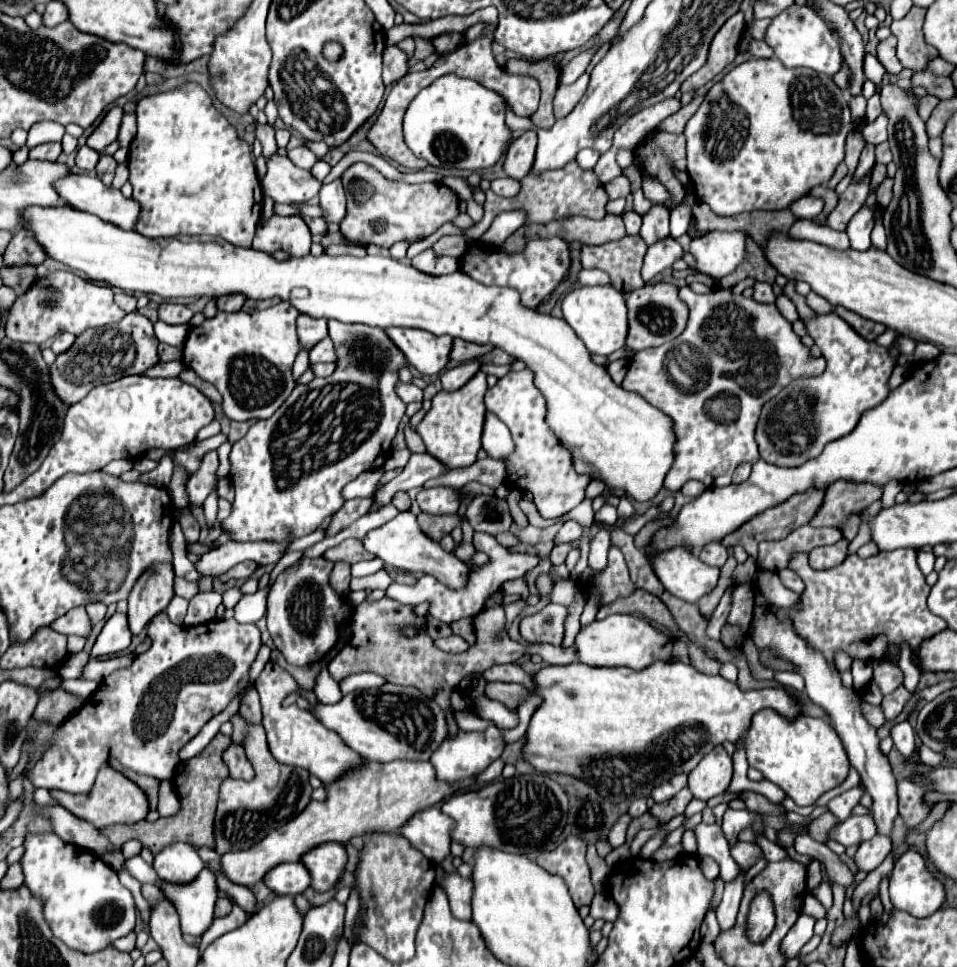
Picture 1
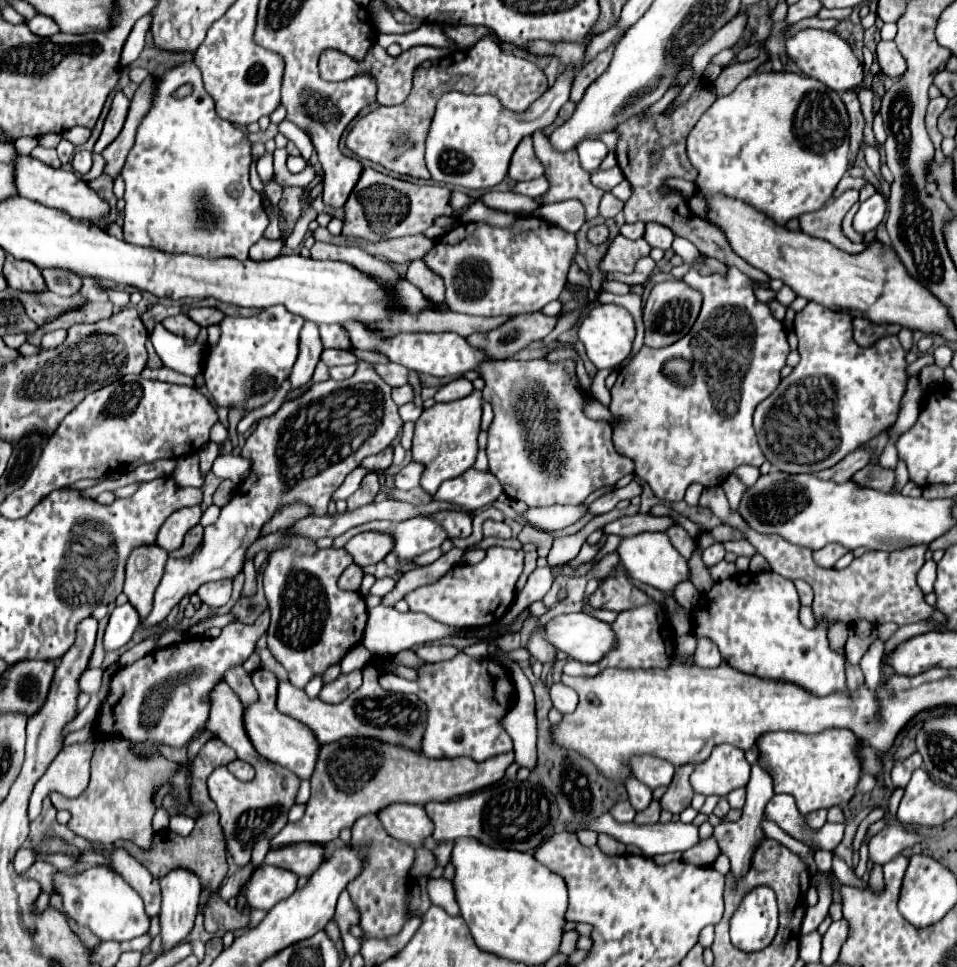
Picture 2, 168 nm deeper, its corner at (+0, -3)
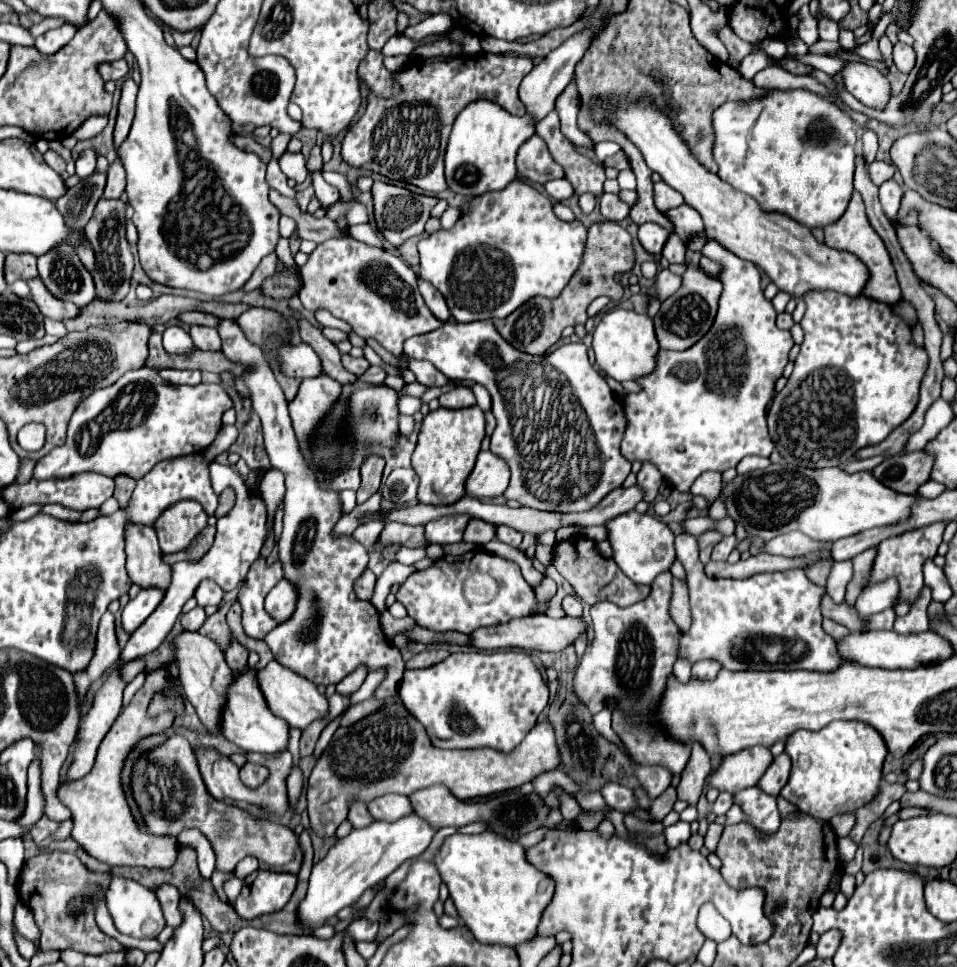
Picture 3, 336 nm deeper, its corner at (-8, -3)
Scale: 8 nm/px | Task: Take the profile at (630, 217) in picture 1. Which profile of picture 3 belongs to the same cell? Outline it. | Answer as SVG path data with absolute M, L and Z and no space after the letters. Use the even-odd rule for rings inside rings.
M647 222L647 224L639 226L639 240L641 240L643 248L649 254L653 254L653 256L661 254L661 250L663 250L663 246L665 246L665 242L667 242L669 236L671 236L671 232L667 228L659 226L659 224Z

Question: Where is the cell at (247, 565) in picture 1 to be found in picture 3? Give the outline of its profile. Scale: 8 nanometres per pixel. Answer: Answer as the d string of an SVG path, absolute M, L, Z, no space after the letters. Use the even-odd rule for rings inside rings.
M203 580L203 582L197 586L197 590L195 590L195 600L197 600L197 606L205 608L205 606L209 606L209 604L221 604L223 594L225 594L225 592L219 588L217 582L213 582L213 580Z

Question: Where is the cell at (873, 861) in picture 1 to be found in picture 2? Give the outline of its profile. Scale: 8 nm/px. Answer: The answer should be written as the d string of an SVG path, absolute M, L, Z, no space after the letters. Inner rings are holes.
M889 824L869 840L869 860L871 864L883 866L889 860L893 860L899 852L903 852L907 846L911 848L919 840L921 836L905 832L901 824Z

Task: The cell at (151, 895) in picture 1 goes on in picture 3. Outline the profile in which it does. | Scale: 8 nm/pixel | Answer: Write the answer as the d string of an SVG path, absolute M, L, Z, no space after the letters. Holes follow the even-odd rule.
M165 884L161 886L157 892L157 898L161 902L161 908L163 908L163 916L167 920L167 926L171 928L177 928L181 922L183 922L183 914L179 910L179 902L181 902L181 894L177 892L177 888Z

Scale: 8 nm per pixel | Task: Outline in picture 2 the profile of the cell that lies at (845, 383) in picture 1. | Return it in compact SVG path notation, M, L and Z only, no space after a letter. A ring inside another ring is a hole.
M809 302L795 316L795 334L799 338L801 362L793 372L781 380L777 390L765 398L753 414L753 426L765 458L781 472L811 474L835 466L843 456L857 450L865 440L889 428L897 420L899 402L905 392L905 350L897 336L887 336L869 348L861 348L853 340L853 316L849 312L835 312L821 304Z

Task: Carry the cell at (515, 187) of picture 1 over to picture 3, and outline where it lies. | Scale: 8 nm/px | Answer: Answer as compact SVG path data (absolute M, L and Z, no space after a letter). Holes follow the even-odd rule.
M561 178L561 180L551 180L549 184L545 184L545 192L547 192L551 198L555 198L557 202L563 202L563 200L567 200L567 198L571 198L571 196L575 194L571 182L565 180L565 178Z

